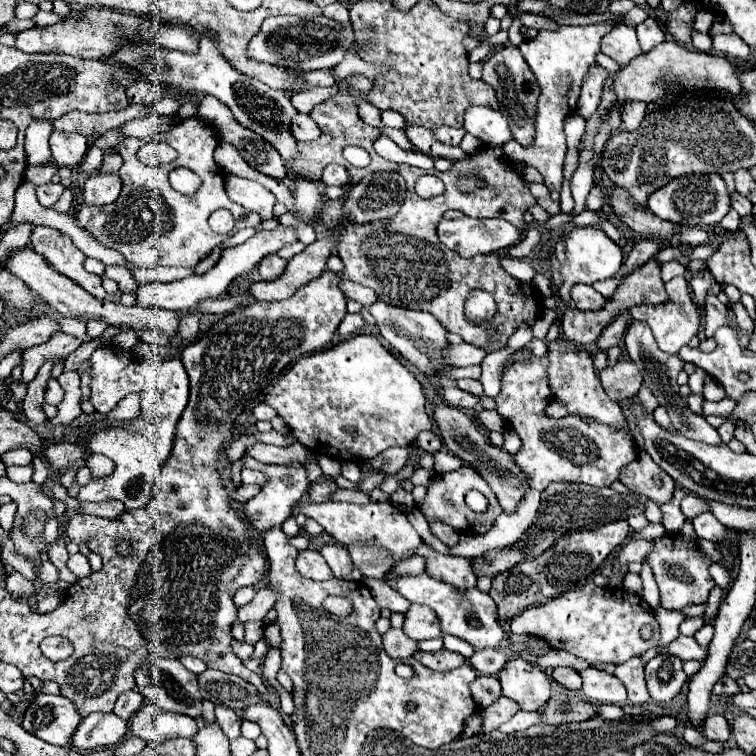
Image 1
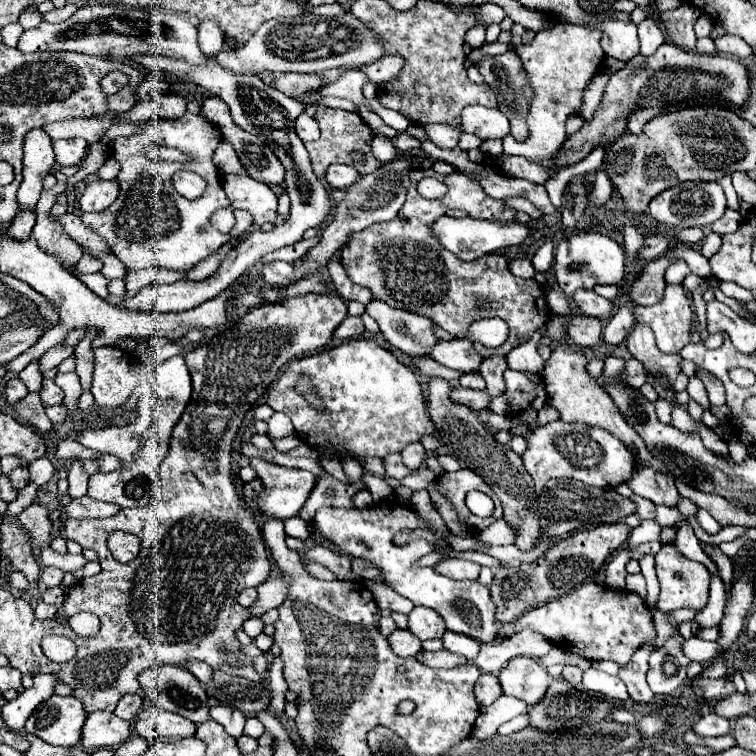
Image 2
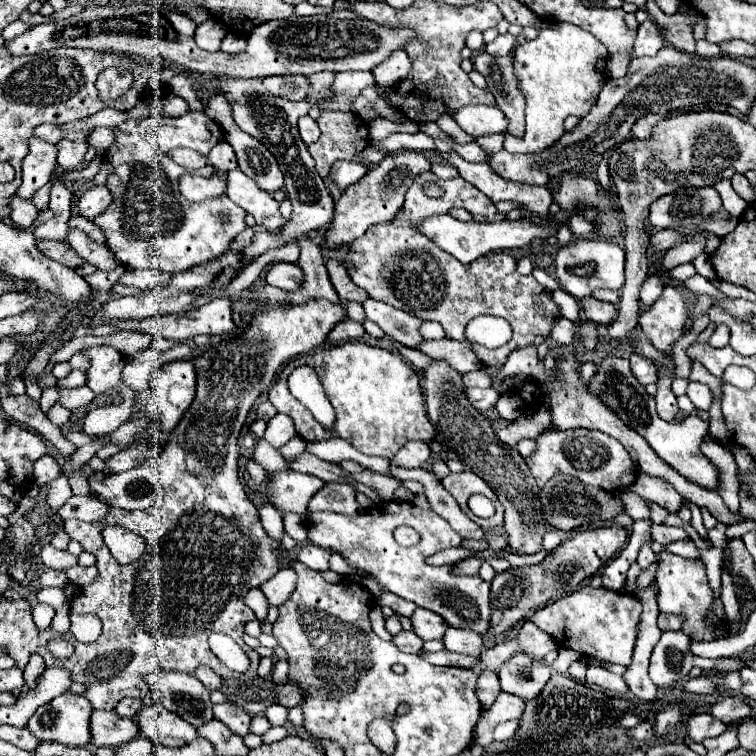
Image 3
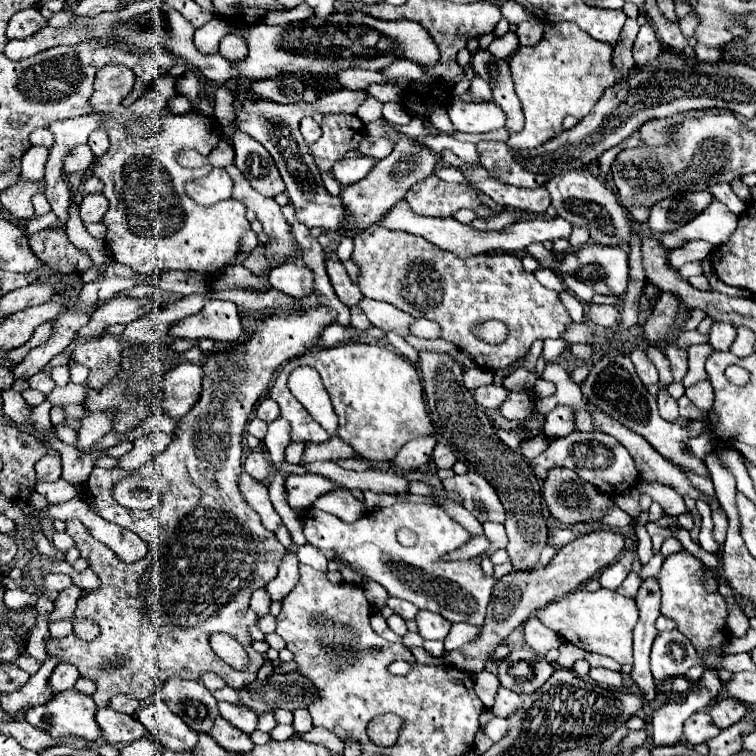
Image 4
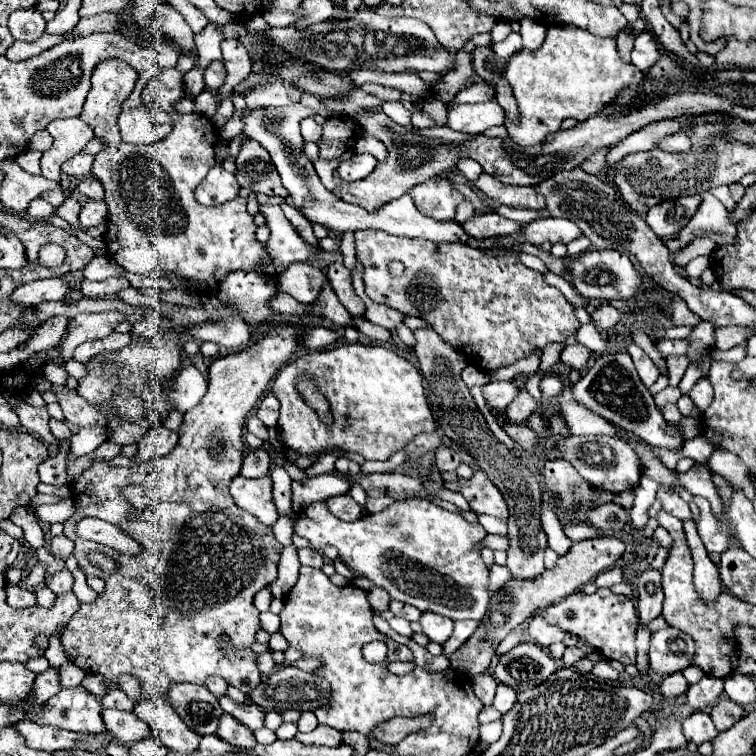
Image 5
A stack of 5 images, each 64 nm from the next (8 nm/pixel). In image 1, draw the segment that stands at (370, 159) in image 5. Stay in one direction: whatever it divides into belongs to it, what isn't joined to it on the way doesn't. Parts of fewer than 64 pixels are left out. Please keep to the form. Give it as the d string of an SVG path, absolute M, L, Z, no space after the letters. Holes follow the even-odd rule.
M330 164L330 166L324 168L320 182L322 182L324 186L346 186L346 182L348 182L348 172L346 172L344 166Z

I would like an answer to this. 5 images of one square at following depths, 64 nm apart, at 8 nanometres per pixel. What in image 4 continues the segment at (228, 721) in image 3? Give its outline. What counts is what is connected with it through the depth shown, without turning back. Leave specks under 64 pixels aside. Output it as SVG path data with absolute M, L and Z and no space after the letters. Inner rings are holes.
M218 702L218 714L228 720L232 726L236 726L240 732L250 734L256 730L256 720L258 714L250 712L250 708L244 708L242 704L228 704L228 702Z

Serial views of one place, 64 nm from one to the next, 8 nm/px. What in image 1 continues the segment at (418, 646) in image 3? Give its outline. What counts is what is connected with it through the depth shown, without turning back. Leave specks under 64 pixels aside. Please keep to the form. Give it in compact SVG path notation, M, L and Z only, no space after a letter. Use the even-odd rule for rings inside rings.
M390 628L386 634L382 634L382 644L388 656L392 658L410 658L418 648L416 642L410 640L408 636L404 636L404 632L400 628Z

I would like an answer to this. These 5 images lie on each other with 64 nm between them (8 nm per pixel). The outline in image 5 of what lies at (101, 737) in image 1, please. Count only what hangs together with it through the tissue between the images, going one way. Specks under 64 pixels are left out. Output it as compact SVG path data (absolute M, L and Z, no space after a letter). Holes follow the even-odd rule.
M102 710L102 720L106 732L118 740L120 744L138 742L148 736L148 728L142 728L142 720L136 718L134 712L120 712L120 710Z

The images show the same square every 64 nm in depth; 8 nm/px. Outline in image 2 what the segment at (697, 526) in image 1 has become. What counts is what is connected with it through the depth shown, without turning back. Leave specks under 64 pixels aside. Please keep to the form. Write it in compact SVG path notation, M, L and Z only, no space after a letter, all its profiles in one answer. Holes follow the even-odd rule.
M698 510L698 524L704 528L704 532L710 534L710 529L721 529L722 527L717 521L709 514L707 510Z

